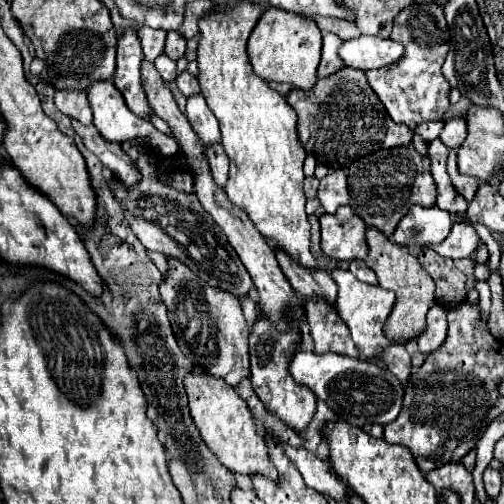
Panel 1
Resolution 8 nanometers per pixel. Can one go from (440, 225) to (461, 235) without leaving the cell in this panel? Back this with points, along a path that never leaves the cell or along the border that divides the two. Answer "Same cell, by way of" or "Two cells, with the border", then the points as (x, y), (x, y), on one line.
Two cells, with the border (422, 246), (426, 244), (439, 244), (445, 241), (445, 239), (447, 239), (447, 237), (449, 236), (449, 233), (451, 233), (452, 231), (452, 224)

